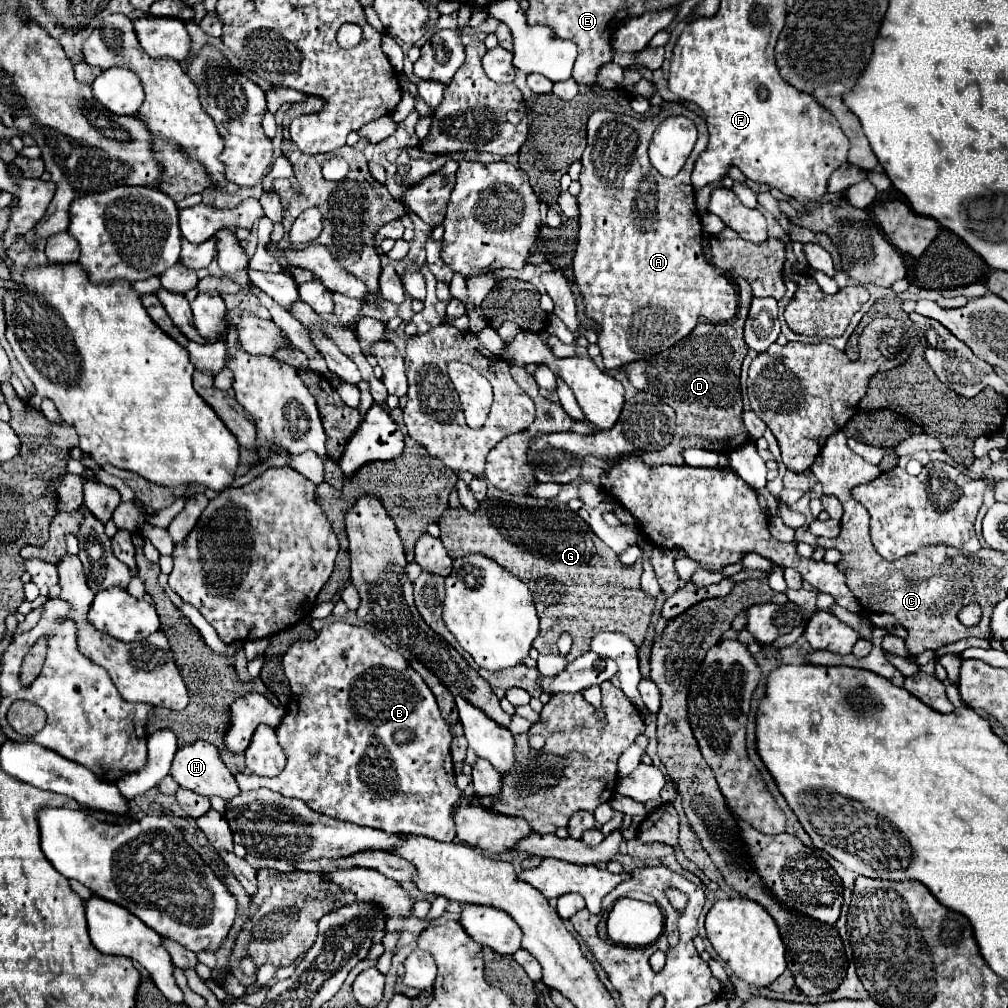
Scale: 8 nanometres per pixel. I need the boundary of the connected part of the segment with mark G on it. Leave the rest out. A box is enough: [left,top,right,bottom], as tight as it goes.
[437,481,655,661]

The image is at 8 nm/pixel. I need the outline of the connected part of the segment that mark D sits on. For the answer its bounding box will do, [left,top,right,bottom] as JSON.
[623,277,751,465]

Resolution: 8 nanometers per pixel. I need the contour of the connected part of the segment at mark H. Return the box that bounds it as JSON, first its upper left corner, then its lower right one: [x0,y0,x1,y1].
[169,741,239,801]

